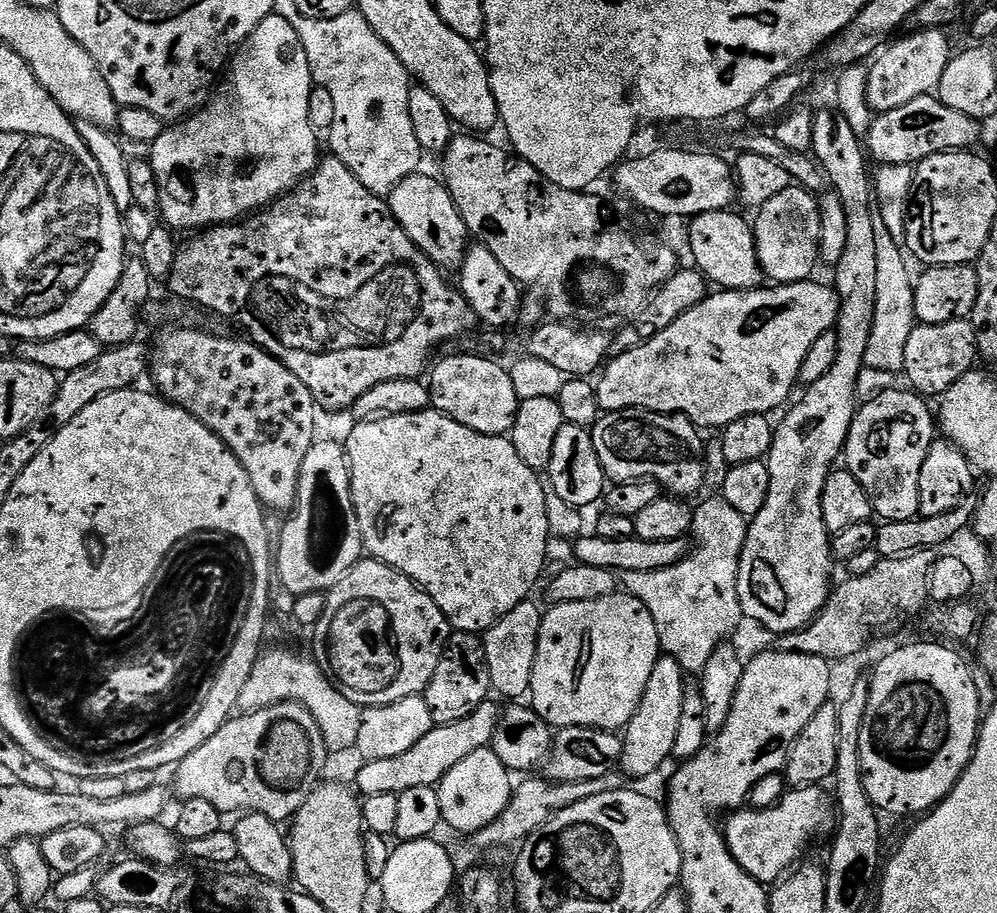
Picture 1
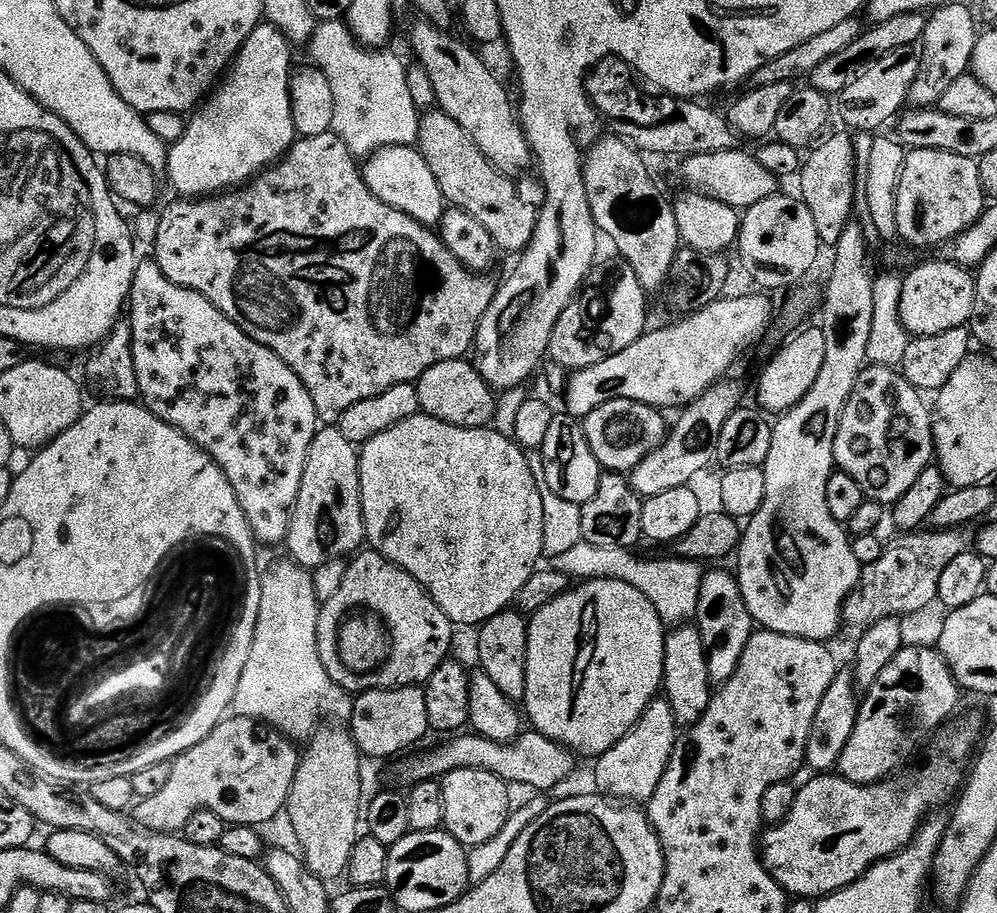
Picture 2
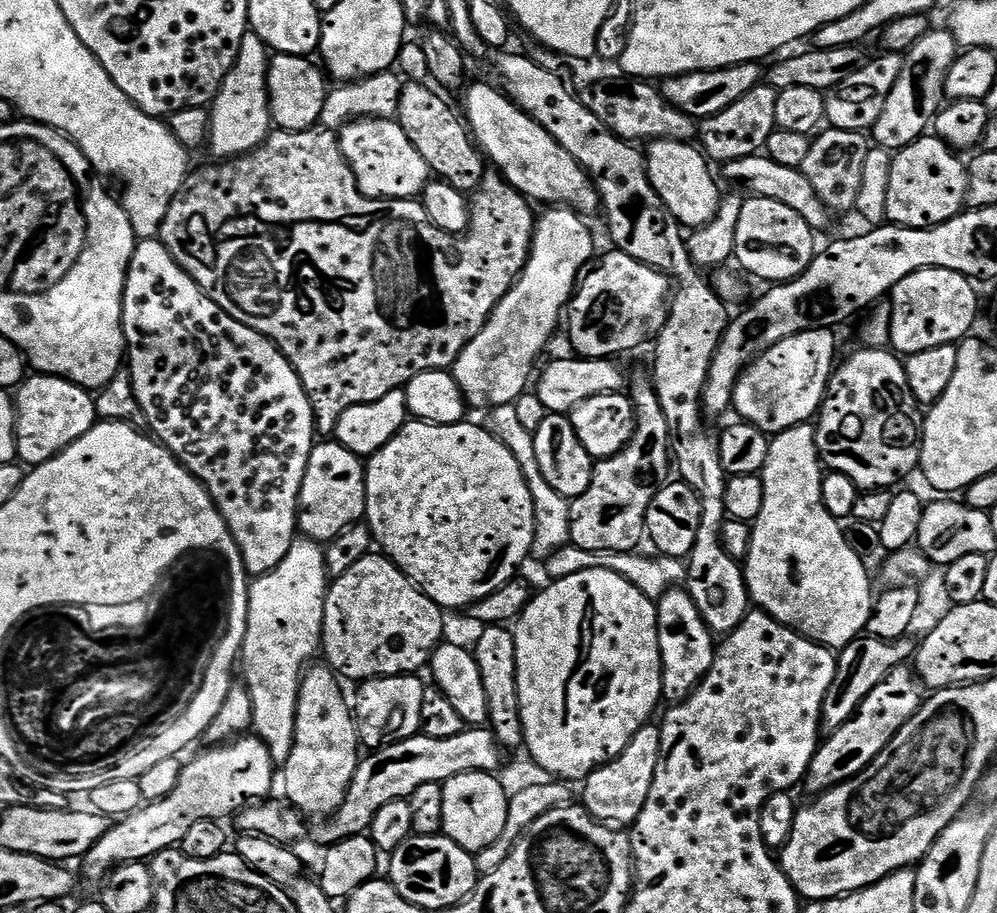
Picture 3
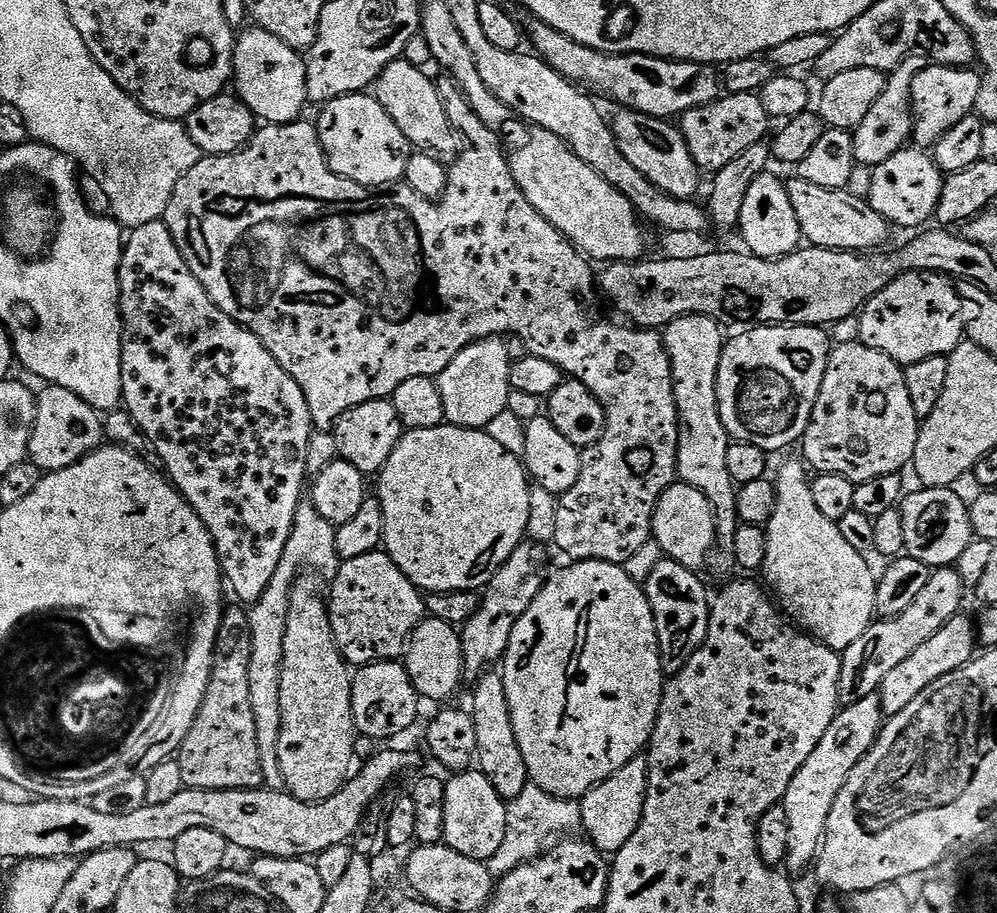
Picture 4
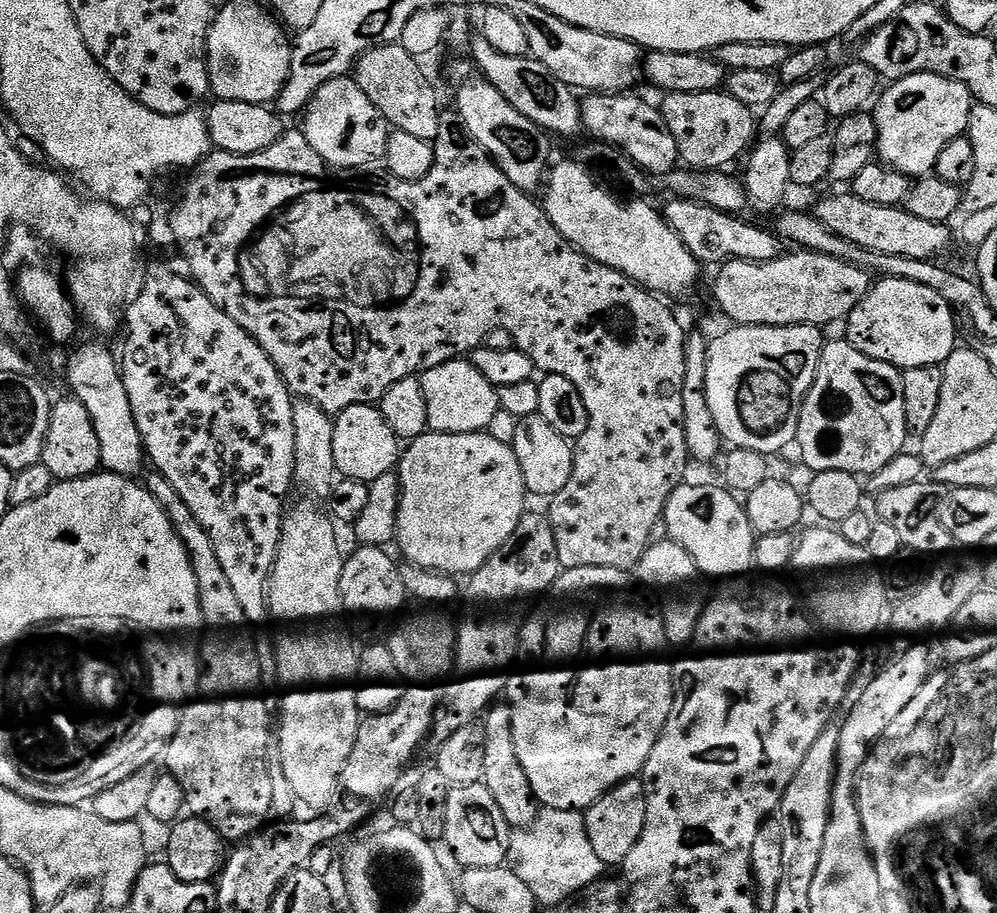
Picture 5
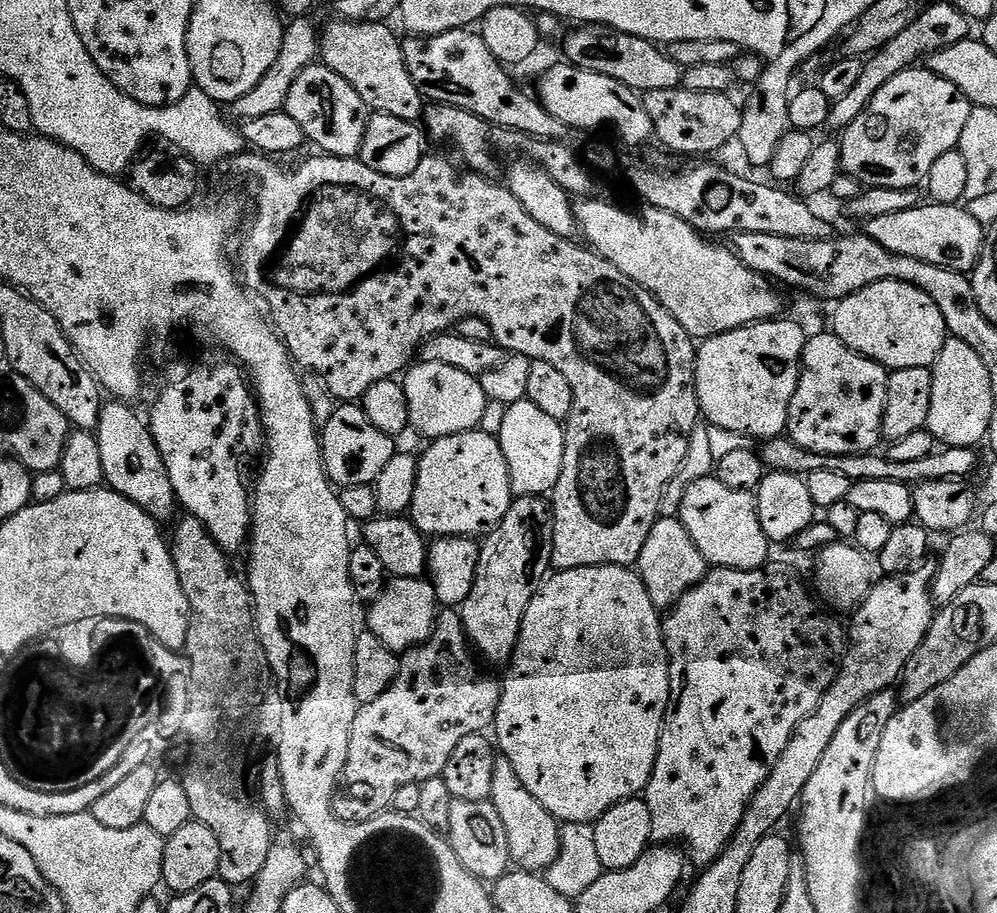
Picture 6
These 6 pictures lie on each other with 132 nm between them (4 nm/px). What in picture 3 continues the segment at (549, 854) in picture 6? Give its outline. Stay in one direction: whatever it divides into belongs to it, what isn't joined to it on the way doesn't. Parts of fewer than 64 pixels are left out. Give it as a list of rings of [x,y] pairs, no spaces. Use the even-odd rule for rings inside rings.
[[[488,626],[476,640],[474,655],[478,662],[478,674],[482,674],[482,687],[486,690],[488,707],[487,727],[492,729],[501,749],[524,748],[522,730],[522,706],[518,706],[518,666],[514,654],[514,632],[508,626]]]

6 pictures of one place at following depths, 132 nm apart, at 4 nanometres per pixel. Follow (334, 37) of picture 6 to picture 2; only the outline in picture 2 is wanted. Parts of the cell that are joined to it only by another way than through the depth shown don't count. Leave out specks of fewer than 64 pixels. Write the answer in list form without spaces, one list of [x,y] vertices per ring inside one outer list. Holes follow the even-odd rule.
[[[428,110],[421,115],[418,151],[426,166],[430,166],[430,174],[438,178],[438,186],[451,207],[466,210],[470,218],[478,218],[478,222],[490,230],[490,238],[494,238],[501,253],[523,253],[534,238],[544,205],[544,185],[539,179],[513,179],[501,172],[480,153],[470,134],[466,134],[454,118],[439,110]]]

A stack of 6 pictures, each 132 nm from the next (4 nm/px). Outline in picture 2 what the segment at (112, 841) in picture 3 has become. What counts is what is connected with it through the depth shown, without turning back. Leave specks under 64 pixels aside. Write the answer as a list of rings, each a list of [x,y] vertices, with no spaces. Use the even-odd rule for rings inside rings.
[[[233,715],[223,722],[203,742],[198,742],[194,750],[186,750],[173,760],[170,770],[170,782],[154,794],[154,798],[140,800],[135,805],[135,823],[142,828],[149,828],[152,832],[183,833],[186,822],[190,822],[190,814],[205,808],[218,818],[224,820],[228,826],[261,826],[268,824],[276,815],[285,811],[288,795],[292,793],[292,784],[296,781],[296,771],[302,759],[302,752],[293,741],[282,735],[277,728],[269,724],[261,724],[258,720],[247,720],[244,716]]]

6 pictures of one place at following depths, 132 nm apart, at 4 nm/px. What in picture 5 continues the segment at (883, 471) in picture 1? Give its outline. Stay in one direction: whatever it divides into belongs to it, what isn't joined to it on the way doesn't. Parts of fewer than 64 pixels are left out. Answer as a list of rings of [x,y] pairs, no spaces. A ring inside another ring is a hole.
[[[847,338],[825,343],[814,382],[804,399],[796,431],[795,447],[800,448],[800,460],[809,473],[822,470],[846,470],[857,474],[871,474],[886,466],[890,458],[905,451],[910,437],[906,414],[902,406],[902,372],[886,362],[866,358],[862,350],[854,350]]]

